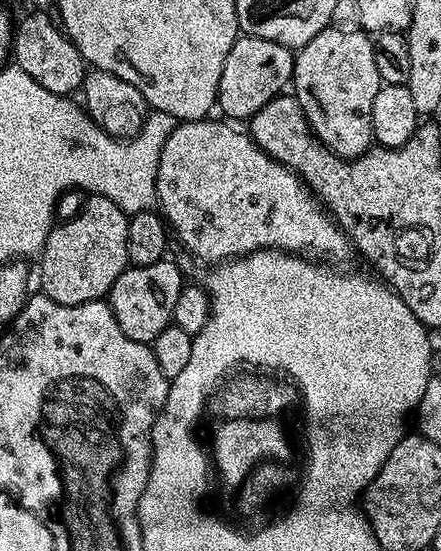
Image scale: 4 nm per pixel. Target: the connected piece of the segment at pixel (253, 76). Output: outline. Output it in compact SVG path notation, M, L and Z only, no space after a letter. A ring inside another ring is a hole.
M240 36L235 39L229 56L225 56L225 68L221 68L218 109L223 109L228 119L249 120L269 100L279 97L292 85L295 77L295 54L292 47L282 46L273 40L261 40L257 36Z

